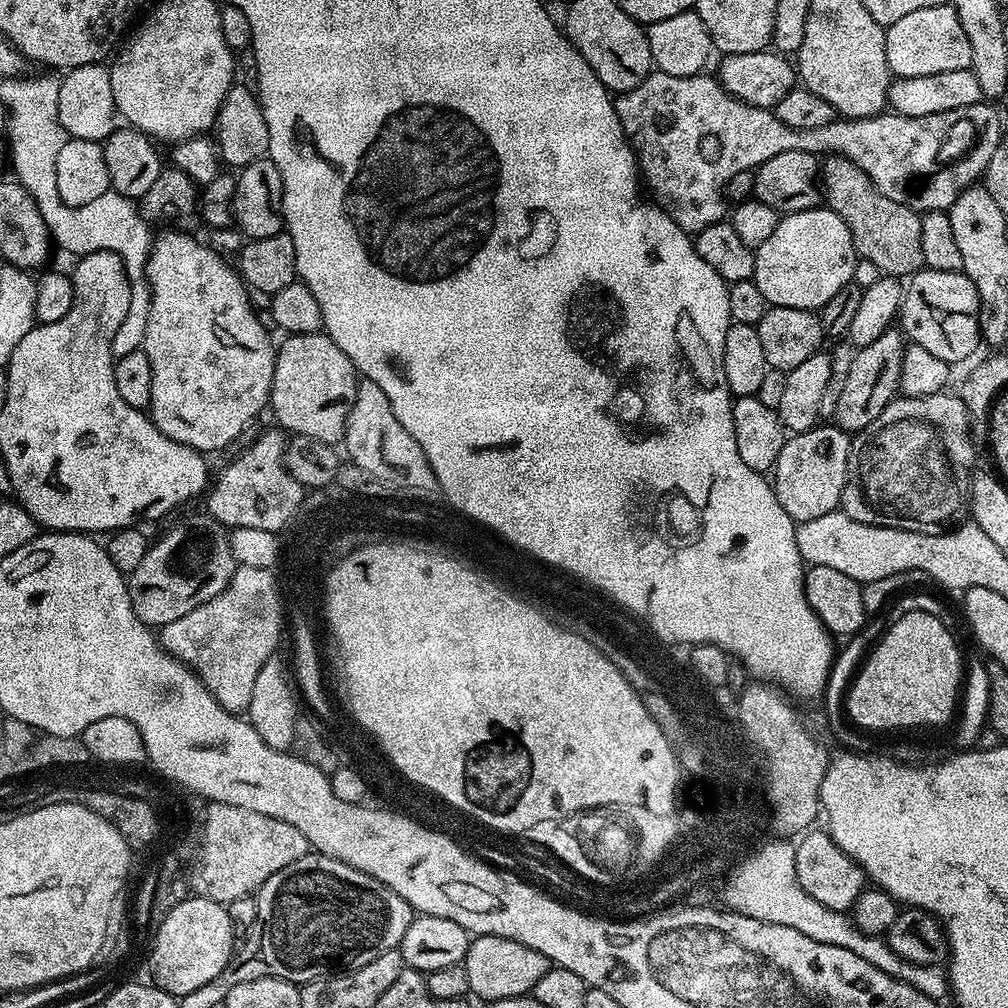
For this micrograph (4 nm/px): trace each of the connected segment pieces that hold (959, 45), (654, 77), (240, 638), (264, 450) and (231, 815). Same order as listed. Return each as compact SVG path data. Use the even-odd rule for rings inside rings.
M951 3L942 6L930 6L926 10L914 10L898 18L898 22L887 25L884 33L886 38L886 62L893 77L921 76L922 74L942 74L942 70L962 70L972 67L970 58L970 42L962 31L962 22L958 22L958 14Z
M654 70L641 84L634 86L634 90L621 92L614 100L616 113L624 127L624 135L627 136L629 144L632 145L632 151L636 154L636 163L639 171L642 173L642 180L646 185L647 191L649 188L656 195L653 196L655 203L659 204L666 214L670 214L670 218L674 218L674 222L678 222L678 226L682 226L682 230L689 234L706 230L706 226L719 224L725 219L726 208L724 212L724 204L726 205L726 189L730 178L734 178L734 174L752 172L759 168L760 165L765 164L770 158L774 158L774 154L786 154L786 150L802 150L817 158L823 157L825 154L830 156L844 156L850 162L854 162L854 166L858 166L858 170L866 173L870 178L870 182L874 182L874 186L878 186L878 190L882 190L882 194L886 194L886 198L894 198L894 202L902 202L907 208L914 208L921 214L926 212L943 212L956 201L958 194L965 192L983 177L984 171L990 166L990 158L994 158L994 150L998 150L998 142L1002 135L1000 116L988 105L991 104L988 102L981 102L974 106L959 108L958 110L946 110L942 114L926 114L922 118L898 116L895 114L881 114L871 116L870 118L858 118L857 120L837 118L831 120L826 126L818 126L814 130L794 130L793 128L787 128L776 116L775 111L767 108L755 108L738 98L734 98L720 85L719 79L715 75L708 75L675 76L674 74L666 74L665 72Z
M239 565L235 569L229 584L220 594L210 598L205 604L183 614L174 622L161 627L158 639L161 648L169 652L173 658L188 665L200 681L215 696L216 701L228 712L247 713L250 706L250 694L254 694L254 681L258 678L258 670L267 660L273 659L276 647L280 644L280 627L284 624L284 608L280 605L280 592L276 589L277 573L270 568Z
M272 426L269 432L262 433L245 452L238 453L217 476L215 473L214 479L206 492L206 497L208 496L207 514L228 530L233 528L253 528L254 530L279 533L280 528L286 527L288 519L299 510L300 503L303 502L304 495L306 495L304 485L297 482L288 473L288 468L284 464L285 451L286 436L279 427Z
M216 804L212 824L208 824L208 848L204 848L204 864L200 864L200 872L196 872L196 888L200 888L200 896L227 906L238 898L255 894L266 878L270 878L270 874L290 866L290 862L309 855L309 852L306 838L302 838L302 834L294 830L290 822L270 818L266 814L254 814L254 810L242 810L238 806Z

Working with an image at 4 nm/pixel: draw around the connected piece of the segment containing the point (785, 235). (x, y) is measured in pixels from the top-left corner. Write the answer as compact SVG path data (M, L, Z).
M827 206L787 213L778 222L774 234L770 234L770 238L766 238L766 242L762 242L762 246L754 251L756 261L752 279L755 280L758 290L762 290L762 298L766 298L768 305L807 312L824 308L826 302L830 302L830 298L834 298L834 294L842 290L842 286L853 283L852 275L858 259L846 222L842 222L842 218L838 218L838 214L831 212Z

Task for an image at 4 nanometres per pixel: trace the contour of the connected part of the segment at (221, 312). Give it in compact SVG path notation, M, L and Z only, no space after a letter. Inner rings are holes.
M164 230L161 236L157 235L152 242L152 252L148 256L148 271L146 273L148 287L152 290L152 305L148 311L148 321L146 322L146 334L142 350L150 358L152 367L152 402L150 405L150 415L152 421L174 442L182 442L186 446L195 448L201 454L209 454L215 448L224 448L231 440L236 440L240 436L240 431L259 414L265 411L266 405L270 400L272 390L272 375L276 365L276 352L272 340L268 337L268 332L264 329L262 321L256 317L254 309L248 305L249 293L246 291L246 285L238 275L237 269L232 268L215 252L212 248L207 248L184 230Z

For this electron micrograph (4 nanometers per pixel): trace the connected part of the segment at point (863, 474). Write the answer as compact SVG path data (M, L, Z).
M947 391L930 394L926 398L901 395L899 398L891 400L886 406L886 410L882 410L882 414L878 414L878 418L874 418L874 422L870 422L870 426L866 426L862 431L851 437L852 449L848 452L848 477L842 490L839 511L841 513L845 512L856 523L853 525L867 526L868 528L897 528L907 532L921 532L922 534L939 536L953 523L951 520L959 514L960 507L963 504L965 507L970 494L971 477L974 472L972 468L976 460L976 448L974 446L976 444L968 428L966 406L960 400L959 395L948 395Z

